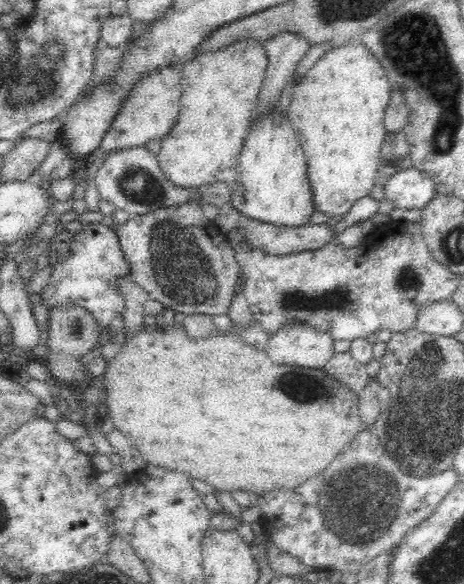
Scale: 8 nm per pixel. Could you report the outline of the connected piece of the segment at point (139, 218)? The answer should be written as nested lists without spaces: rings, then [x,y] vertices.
[[[186,203],[178,207],[160,208],[135,215],[124,224],[116,224],[112,230],[118,235],[124,259],[130,263],[130,279],[147,292],[148,298],[184,315],[226,315],[234,292],[238,290],[236,280],[240,276],[241,266],[235,259],[233,245],[227,235],[219,231],[218,224],[204,217],[201,207],[202,203]]]

